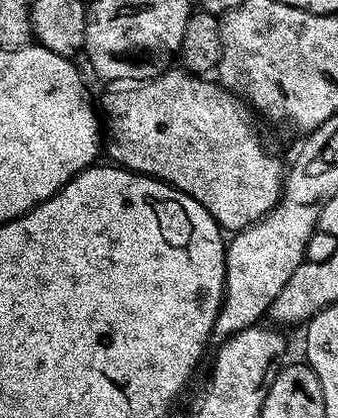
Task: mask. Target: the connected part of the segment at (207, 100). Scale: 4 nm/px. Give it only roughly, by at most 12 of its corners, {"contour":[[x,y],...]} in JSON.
{"contour":[[170,67],[105,96],[114,165],[195,198],[229,234],[283,164],[216,79]]}

